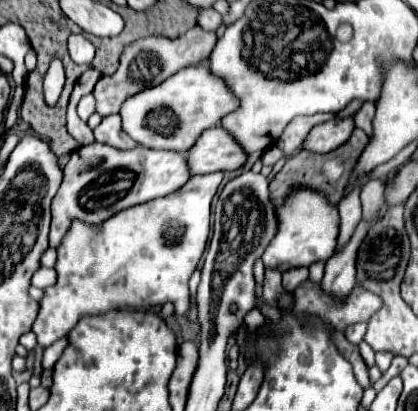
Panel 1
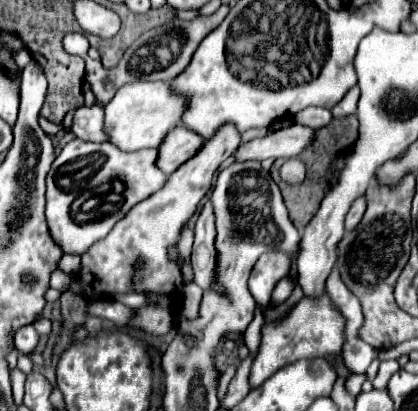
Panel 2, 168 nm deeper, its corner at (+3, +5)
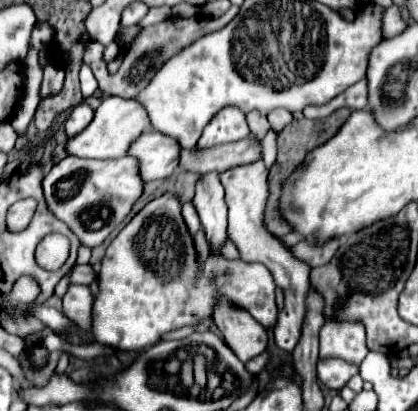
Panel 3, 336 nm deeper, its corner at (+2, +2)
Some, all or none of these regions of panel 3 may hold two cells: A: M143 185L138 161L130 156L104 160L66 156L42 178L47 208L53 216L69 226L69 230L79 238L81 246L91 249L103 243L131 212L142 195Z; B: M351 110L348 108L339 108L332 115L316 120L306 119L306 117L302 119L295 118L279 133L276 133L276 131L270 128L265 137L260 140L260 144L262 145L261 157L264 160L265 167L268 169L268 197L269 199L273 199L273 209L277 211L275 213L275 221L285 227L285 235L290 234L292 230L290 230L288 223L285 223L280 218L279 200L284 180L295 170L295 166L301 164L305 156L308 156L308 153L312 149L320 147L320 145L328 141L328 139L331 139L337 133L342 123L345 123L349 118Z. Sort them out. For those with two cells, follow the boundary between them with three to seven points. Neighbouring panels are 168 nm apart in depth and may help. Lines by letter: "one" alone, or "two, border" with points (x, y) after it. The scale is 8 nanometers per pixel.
A: one
B: two, border (277, 133), (275, 137), (276, 159), (268, 169)

